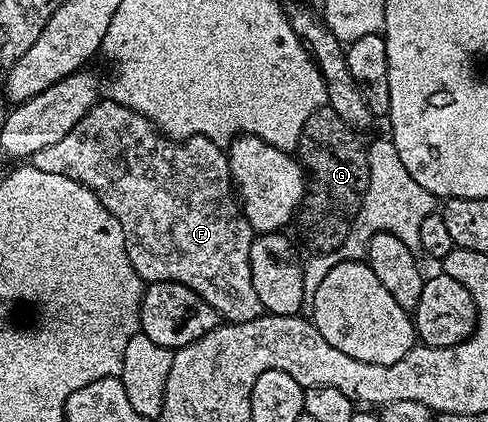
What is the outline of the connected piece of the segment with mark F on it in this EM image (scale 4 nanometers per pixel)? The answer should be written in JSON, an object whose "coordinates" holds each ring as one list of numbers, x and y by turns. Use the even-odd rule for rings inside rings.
{"coordinates":[[114,100,103,101,96,101,95,106,89,108,89,112,85,112,85,116,81,116,81,120,77,120,77,124,73,124,73,128,69,128,69,132,65,132,65,136,61,136,61,140,57,140,57,144,49,144,49,148,41,148,41,152,33,155,29,159,30,165,41,168,41,172,53,172,61,176,69,176,81,185,90,188,97,195,101,204,105,204,105,208,109,208,109,212,115,217,117,224,121,224,121,232,125,232,125,244,129,258,144,283,180,282,185,284,190,290,200,294,227,322,251,322,260,317,264,313,264,308,261,300,257,300,257,292,253,292,253,276,251,275,251,261,249,260,253,231,247,223,247,217,243,215,238,197,233,189,231,169,227,159,228,151,220,143,214,142,212,138,202,136,186,140,169,138,165,134,160,134,149,119,135,113,129,107,122,106]]}

